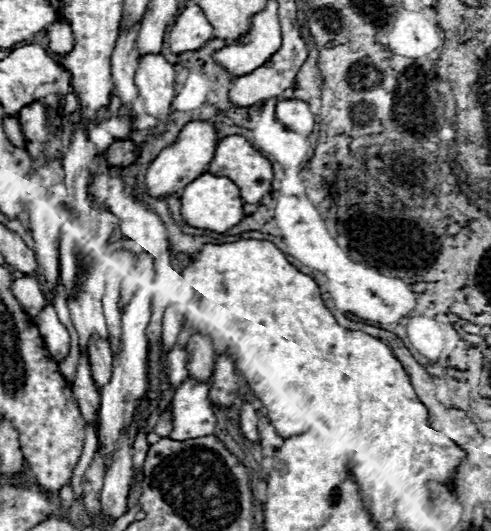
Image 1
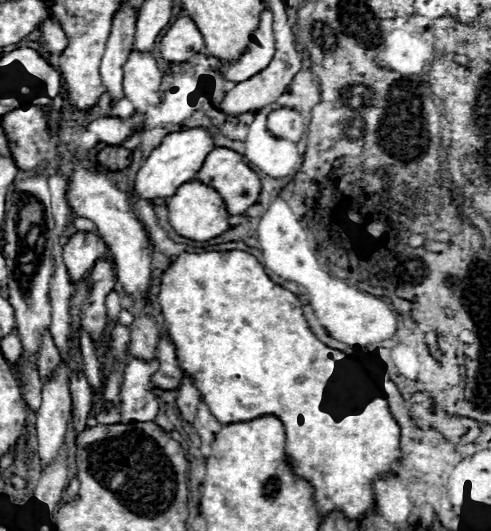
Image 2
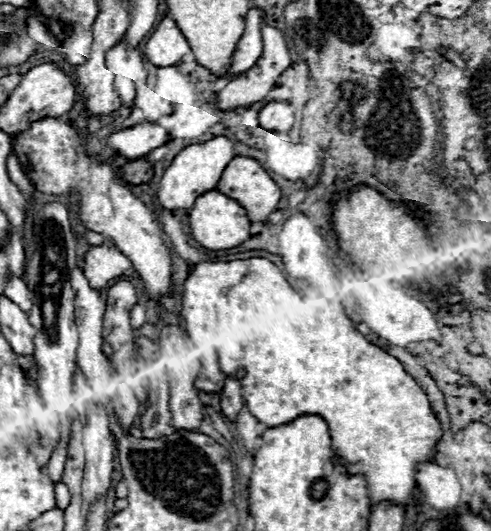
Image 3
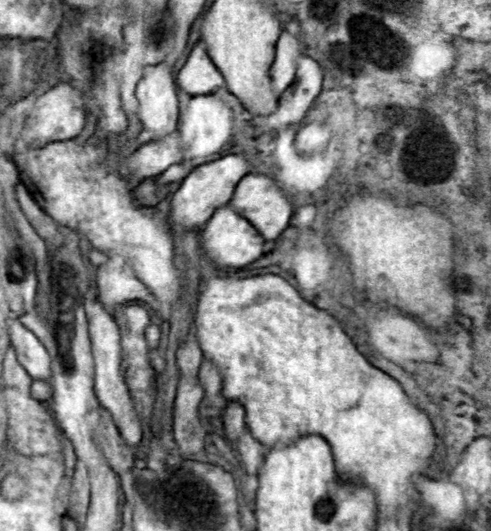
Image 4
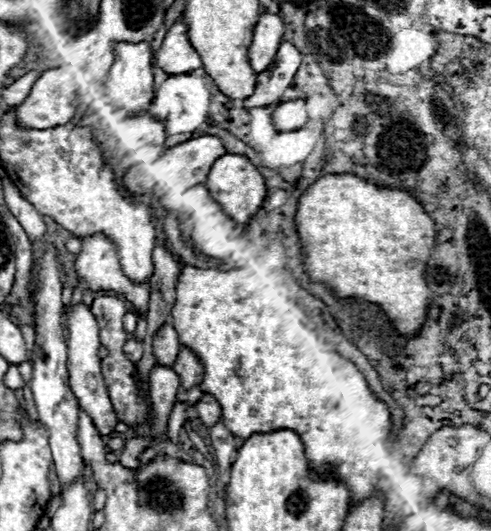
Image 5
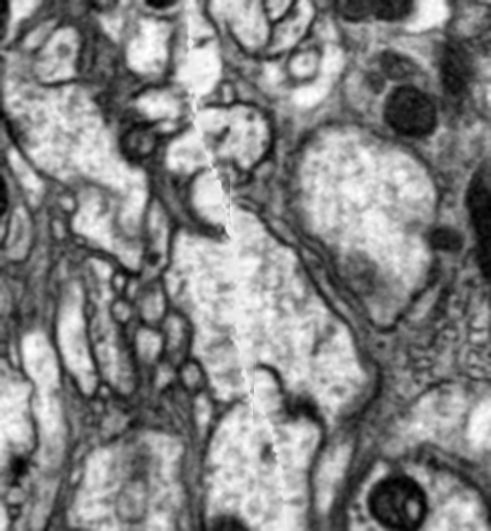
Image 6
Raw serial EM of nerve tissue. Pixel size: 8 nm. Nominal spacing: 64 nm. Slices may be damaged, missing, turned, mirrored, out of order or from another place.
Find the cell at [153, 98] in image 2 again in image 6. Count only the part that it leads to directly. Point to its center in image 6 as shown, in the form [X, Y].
[145, 52]

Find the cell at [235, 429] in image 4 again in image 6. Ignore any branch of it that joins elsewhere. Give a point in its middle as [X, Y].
[191, 374]

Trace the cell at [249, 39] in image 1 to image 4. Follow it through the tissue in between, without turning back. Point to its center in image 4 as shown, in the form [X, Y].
[283, 70]

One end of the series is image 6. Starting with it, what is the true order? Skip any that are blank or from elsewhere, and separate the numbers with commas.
6, 5, 4, 3, 2, 1

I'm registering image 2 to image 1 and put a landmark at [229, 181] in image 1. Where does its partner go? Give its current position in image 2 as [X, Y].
[213, 193]

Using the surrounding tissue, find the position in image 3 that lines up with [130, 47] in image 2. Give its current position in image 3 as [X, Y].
[114, 54]

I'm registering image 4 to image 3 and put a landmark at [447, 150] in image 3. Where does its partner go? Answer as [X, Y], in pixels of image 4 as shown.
[482, 170]

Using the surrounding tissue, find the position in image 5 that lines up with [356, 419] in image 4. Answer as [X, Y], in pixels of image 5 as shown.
[333, 416]

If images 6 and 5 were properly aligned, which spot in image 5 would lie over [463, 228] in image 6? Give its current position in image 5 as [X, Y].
[464, 262]

